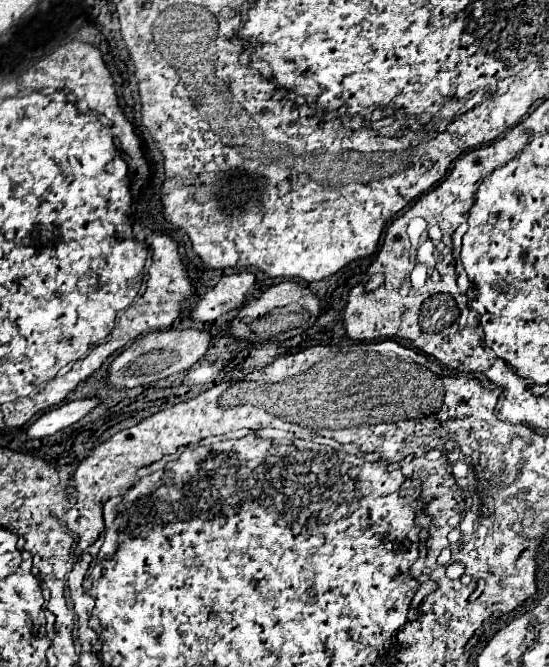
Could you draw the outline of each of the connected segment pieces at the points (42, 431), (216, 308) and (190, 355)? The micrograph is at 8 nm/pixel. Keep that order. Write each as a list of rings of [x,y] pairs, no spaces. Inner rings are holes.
[[[84,398],[84,400],[74,400],[68,404],[62,404],[46,414],[42,414],[30,428],[28,428],[28,436],[30,438],[42,438],[42,436],[50,436],[56,434],[58,430],[82,420],[82,416],[86,416],[92,408],[98,406],[98,398]]]
[[[248,270],[224,276],[216,288],[208,290],[192,310],[192,318],[198,322],[214,322],[218,316],[242,308],[248,292],[256,284],[256,276]]]
[[[168,328],[168,330],[148,332],[136,342],[132,342],[132,346],[128,346],[120,356],[116,356],[108,372],[108,382],[116,388],[136,388],[136,386],[144,386],[160,378],[166,378],[174,372],[188,370],[206,354],[210,340],[212,340],[212,334],[198,328],[188,328],[188,330]]]

